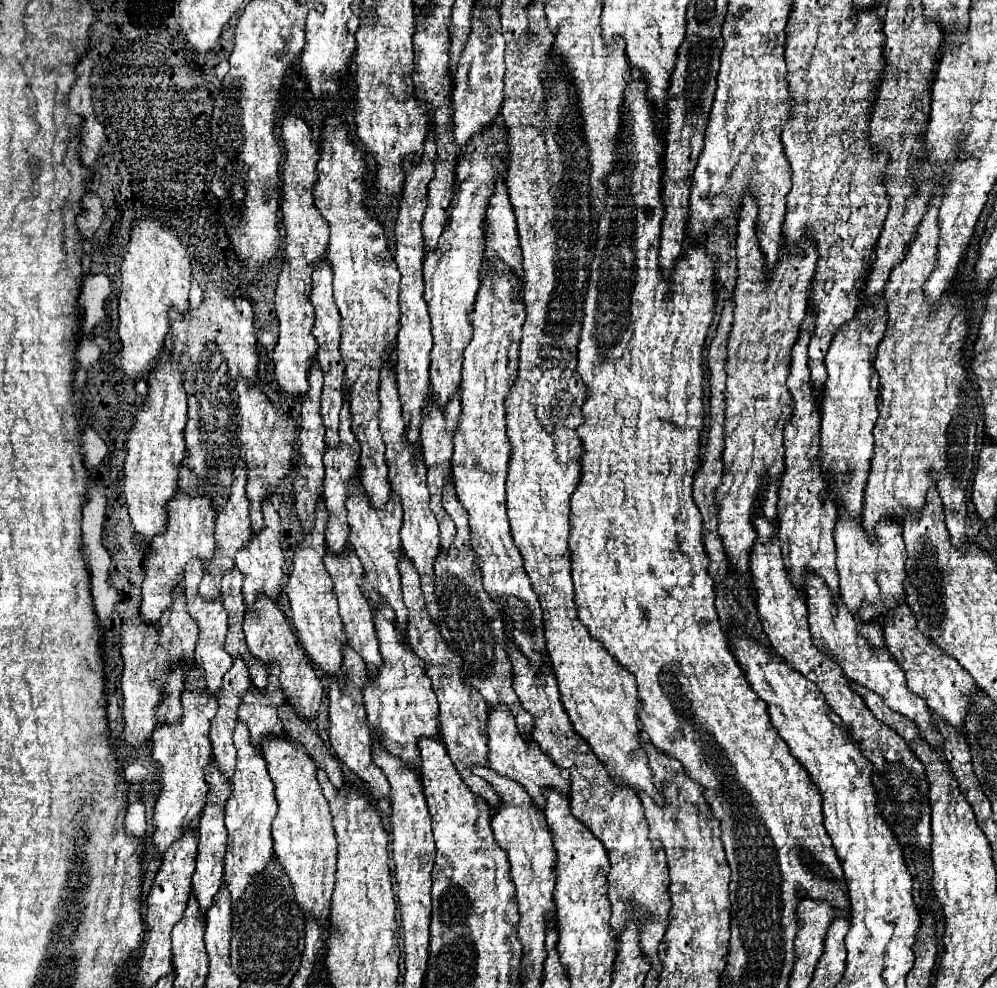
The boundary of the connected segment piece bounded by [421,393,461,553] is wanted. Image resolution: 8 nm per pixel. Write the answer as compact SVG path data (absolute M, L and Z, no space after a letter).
M459 393L453 397L453 401L449 401L445 411L439 411L437 407L429 405L427 413L423 413L423 425L421 425L421 445L423 445L423 461L427 465L427 487L431 491L431 511L437 517L439 523L439 537L441 537L441 549L443 553L449 551L451 541L455 539L455 523L453 519L447 515L447 511L443 509L441 497L443 497L443 489L451 479L451 457L453 457L453 437L459 425L459 417L461 417L461 401L459 401Z

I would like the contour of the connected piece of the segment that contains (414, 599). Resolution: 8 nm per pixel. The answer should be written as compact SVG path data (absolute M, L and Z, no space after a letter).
M399 553L401 557L401 589L403 589L403 603L409 609L409 629L407 629L407 641L411 645L411 649L425 661L425 673L433 683L433 693L437 695L439 701L439 719L441 719L441 737L443 743L447 747L447 753L453 761L453 765L457 767L461 779L465 781L465 785L469 785L469 789L477 795L481 795L485 799L485 803L497 811L501 797L497 797L497 791L491 789L491 785L473 775L473 767L487 767L487 717L489 717L489 709L487 703L483 701L483 697L479 697L479 693L475 693L475 689L471 689L471 685L467 685L467 681L461 675L459 669L459 661L455 661L455 655L451 653L449 645L443 641L439 629L433 625L427 609L425 609L425 601L423 601L423 593L419 587L419 575L415 573L415 569L411 569L411 561L407 561L403 557L403 553Z

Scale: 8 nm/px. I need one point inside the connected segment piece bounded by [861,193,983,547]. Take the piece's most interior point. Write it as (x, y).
(928, 409)

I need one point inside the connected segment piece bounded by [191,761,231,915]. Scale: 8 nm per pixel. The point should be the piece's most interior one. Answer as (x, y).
(208, 877)

